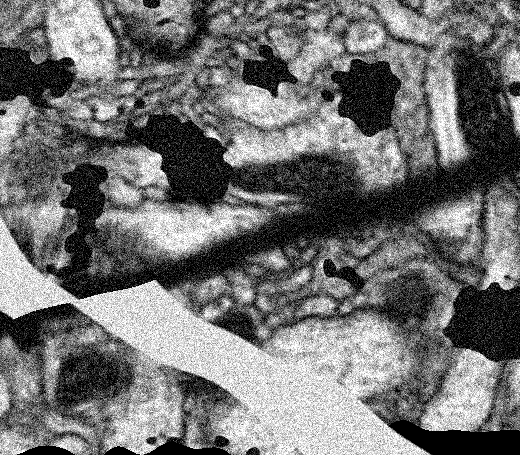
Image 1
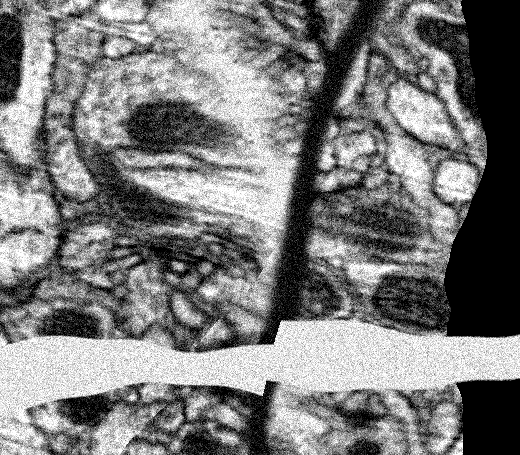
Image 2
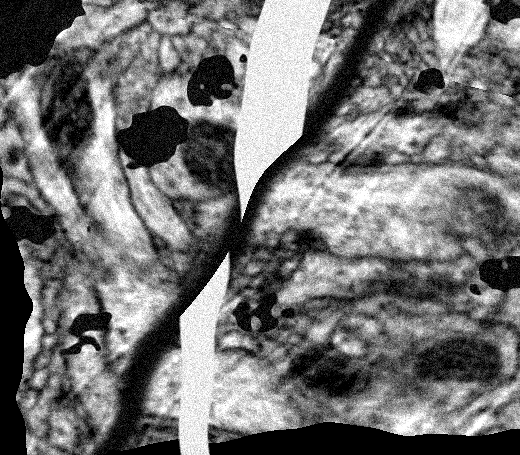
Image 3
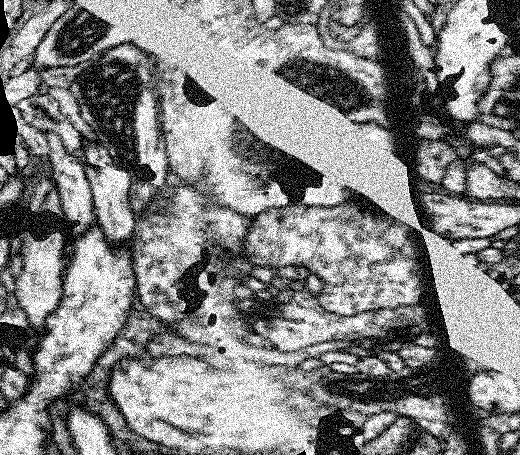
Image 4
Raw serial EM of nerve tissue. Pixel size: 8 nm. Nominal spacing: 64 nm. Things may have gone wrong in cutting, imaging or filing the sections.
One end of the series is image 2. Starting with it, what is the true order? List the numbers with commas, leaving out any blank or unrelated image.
2, 1, 3, 4

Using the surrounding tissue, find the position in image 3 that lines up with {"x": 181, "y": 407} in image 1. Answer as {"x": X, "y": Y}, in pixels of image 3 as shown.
{"x": 347, "y": 408}

